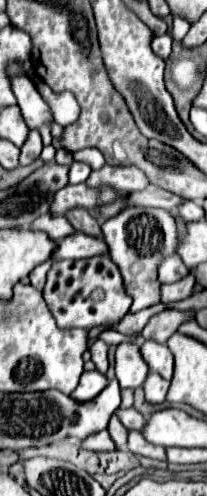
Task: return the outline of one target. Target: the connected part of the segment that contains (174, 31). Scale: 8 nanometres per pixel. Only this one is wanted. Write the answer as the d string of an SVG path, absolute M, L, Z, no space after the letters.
M173 16L173 24L171 24L171 38L173 40L181 40L187 32L189 32L189 24L185 20L181 20L179 16Z

